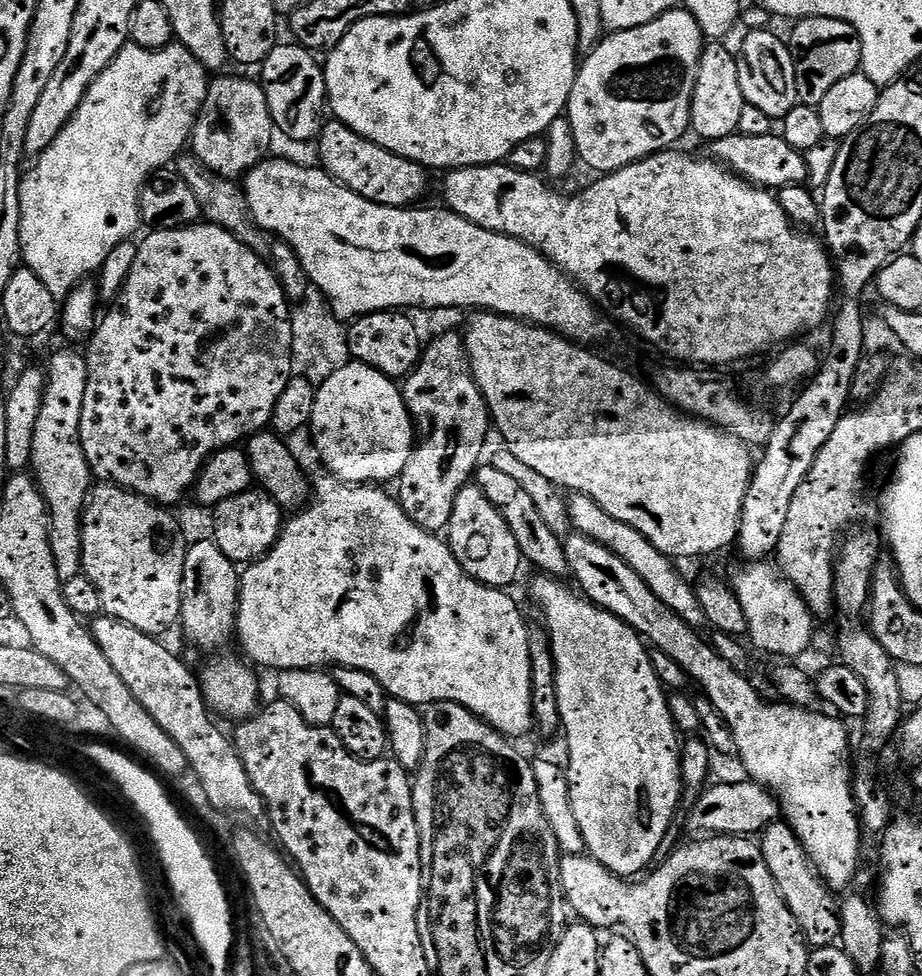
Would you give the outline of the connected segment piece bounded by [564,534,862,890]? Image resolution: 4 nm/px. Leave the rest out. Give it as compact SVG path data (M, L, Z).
M572 534L572 537L564 540L564 553L571 579L576 579L575 587L591 603L614 614L623 624L629 624L653 649L672 658L693 685L697 684L700 687L699 691L707 696L709 702L715 706L717 714L733 732L737 742L738 759L740 758L748 771L747 779L767 788L776 797L782 809L783 819L802 842L806 854L824 879L824 883L833 890L846 887L855 878L856 867L860 864L860 836L862 837L853 792L854 768L848 765L848 728L844 725L847 723L835 715L823 716L822 713L816 712L817 710L794 708L787 702L767 704L766 701L760 700L755 686L744 677L745 673L732 668L727 658L723 655L720 657L700 637L701 633L697 629L682 622L678 614L674 614L665 604L658 602L658 598L654 598L646 582L642 582L642 578L638 578L638 574L634 574L634 570L626 566L622 557L614 555L610 549L585 536Z

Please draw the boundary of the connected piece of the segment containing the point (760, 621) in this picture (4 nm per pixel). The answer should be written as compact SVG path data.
M752 562L747 566L752 577L748 577L744 572L738 573L736 580L734 579L734 587L737 598L742 602L742 610L746 610L747 635L752 636L751 647L761 648L762 651L769 652L772 656L788 656L784 658L800 656L804 651L809 651L814 635L814 627L812 628L814 617L804 599L798 594L796 587L785 578L775 563Z

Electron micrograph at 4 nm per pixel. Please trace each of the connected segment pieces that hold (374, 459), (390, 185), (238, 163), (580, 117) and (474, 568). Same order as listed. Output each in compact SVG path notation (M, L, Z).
M359 362L329 372L319 381L311 432L325 469L345 484L380 486L383 480L395 481L414 447L414 425L401 385Z
M332 118L329 121L318 133L319 163L343 188L354 190L354 194L370 202L391 208L406 208L423 201L420 199L428 188L429 173L422 165L362 138L362 134L354 134L354 130L350 130L350 126L346 126L341 120Z
M220 76L217 80L215 77L192 125L191 151L219 176L243 177L269 155L268 147L274 137L272 115L263 87L253 80L243 80L240 76Z
M673 10L664 12L656 20L646 22L637 28L631 28L625 32L613 32L605 35L595 48L587 53L588 56L583 57L582 63L579 65L576 81L572 87L572 93L568 99L568 107L566 109L566 119L572 127L572 137L576 143L576 155L579 163L585 164L588 168L593 168L596 174L607 174L609 172L617 172L620 168L630 166L634 162L644 160L648 156L654 155L656 152L662 152L671 149L684 136L684 131L689 131L692 123L692 95L694 94L694 86L696 85L696 75L699 70L699 60L702 58L703 50L706 45L706 39L702 30L698 26L698 22L687 10Z
M475 483L465 484L462 490L458 490L458 498L454 498L454 514L450 514L446 543L466 575L474 578L479 584L485 584L487 588L507 589L507 584L514 583L516 575L520 572L522 557L518 542L514 542L514 534L510 534L510 526L506 526L506 518L502 518L502 514L498 514L498 510L490 506L490 498L486 498L486 494L482 494L482 490L476 487Z

